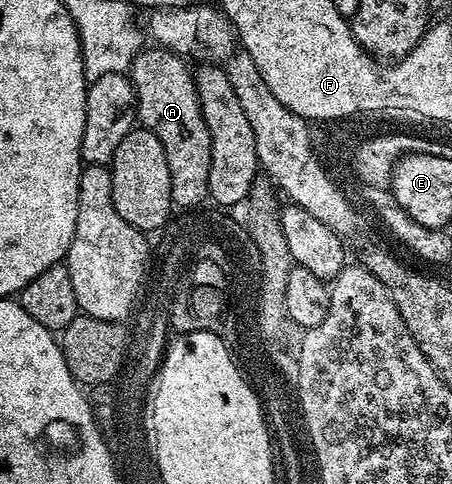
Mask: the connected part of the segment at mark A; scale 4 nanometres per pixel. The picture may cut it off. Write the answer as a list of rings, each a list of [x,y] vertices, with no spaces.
[[[165,48],[143,49],[134,58],[133,65],[128,71],[128,77],[134,83],[138,108],[136,118],[145,129],[151,130],[164,144],[164,152],[168,156],[168,172],[172,176],[172,200],[178,208],[198,208],[210,197],[208,188],[208,172],[212,164],[212,148],[210,133],[204,124],[204,116],[200,112],[198,93],[194,87],[194,76],[191,67],[186,67],[187,59],[173,50]]]

